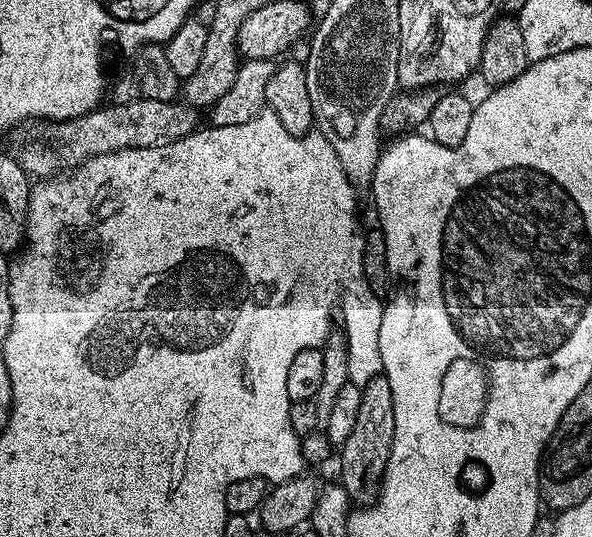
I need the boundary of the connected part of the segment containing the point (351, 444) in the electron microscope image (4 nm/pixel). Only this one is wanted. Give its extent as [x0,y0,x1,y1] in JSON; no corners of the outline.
[338,376,395,507]

